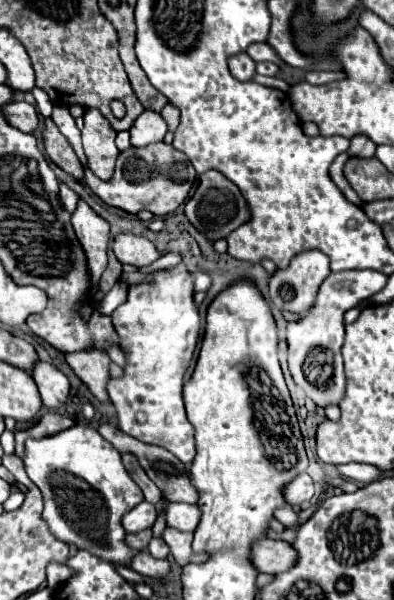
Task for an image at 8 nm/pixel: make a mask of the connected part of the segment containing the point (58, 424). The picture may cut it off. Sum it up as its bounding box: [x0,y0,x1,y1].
[16,411,74,457]

